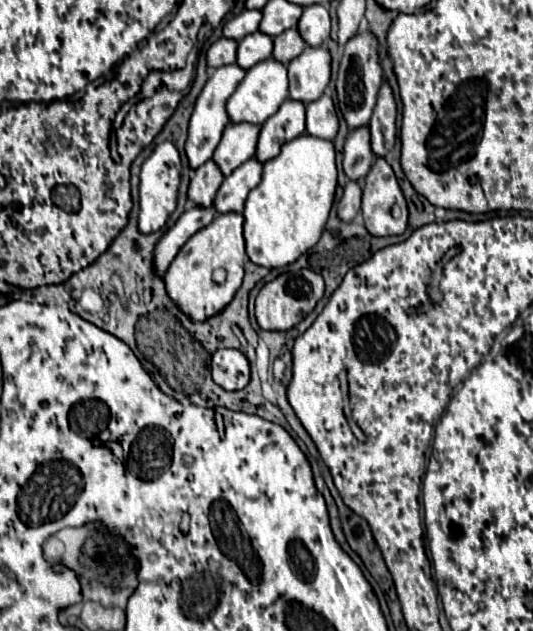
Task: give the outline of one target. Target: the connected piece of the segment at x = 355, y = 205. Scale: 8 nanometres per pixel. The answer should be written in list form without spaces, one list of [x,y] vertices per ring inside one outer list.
[[[349,181],[345,185],[345,193],[337,205],[337,215],[341,221],[349,223],[357,217],[359,207],[361,207],[361,187],[357,181]]]

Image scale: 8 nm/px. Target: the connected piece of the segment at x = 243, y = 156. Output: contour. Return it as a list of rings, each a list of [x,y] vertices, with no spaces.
[[[237,123],[229,125],[223,131],[223,139],[213,153],[213,161],[221,169],[223,175],[231,175],[239,165],[255,155],[259,127],[251,123]]]

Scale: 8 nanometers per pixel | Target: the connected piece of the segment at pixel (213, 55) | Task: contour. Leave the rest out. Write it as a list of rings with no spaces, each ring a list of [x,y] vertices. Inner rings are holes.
[[[221,37],[207,49],[207,67],[231,65],[235,63],[235,55],[237,55],[237,41]]]

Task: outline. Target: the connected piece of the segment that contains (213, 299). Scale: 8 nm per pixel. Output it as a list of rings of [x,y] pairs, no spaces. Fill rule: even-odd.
[[[225,213],[217,215],[213,223],[197,231],[181,247],[173,263],[169,265],[163,281],[165,291],[177,303],[177,307],[191,319],[191,321],[205,321],[223,311],[243,281],[243,259],[245,259],[245,241],[243,241],[243,215],[239,213]],[[225,269],[227,277],[223,283],[213,281],[213,271]]]

